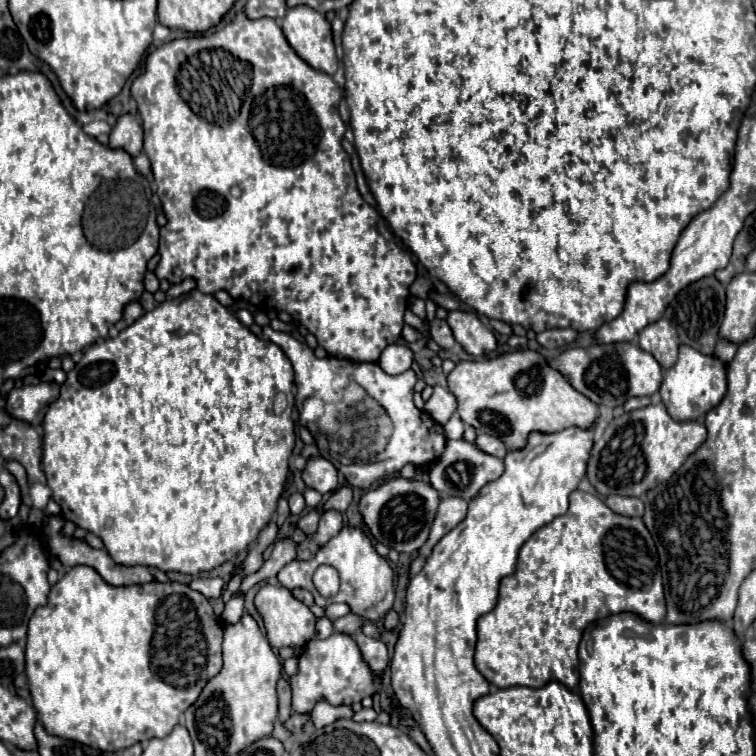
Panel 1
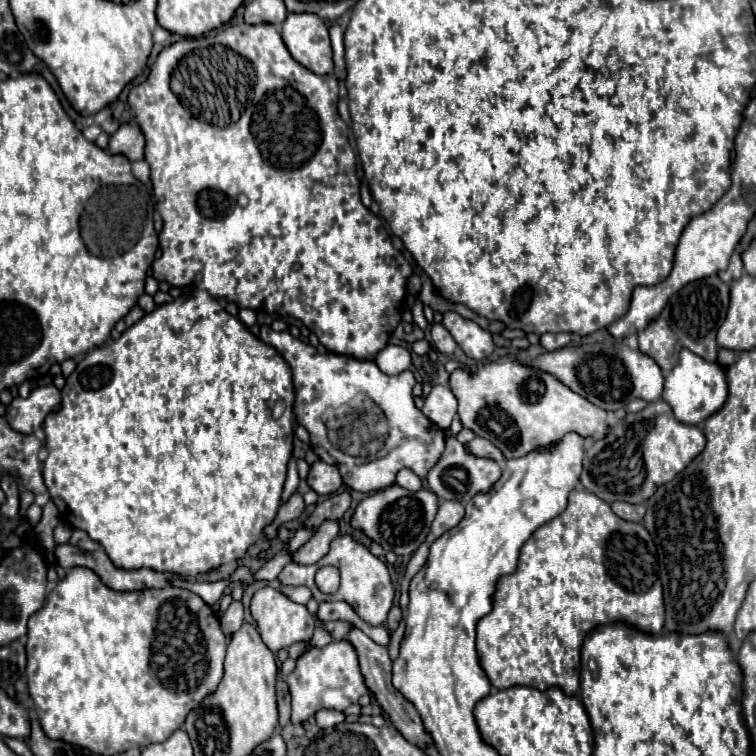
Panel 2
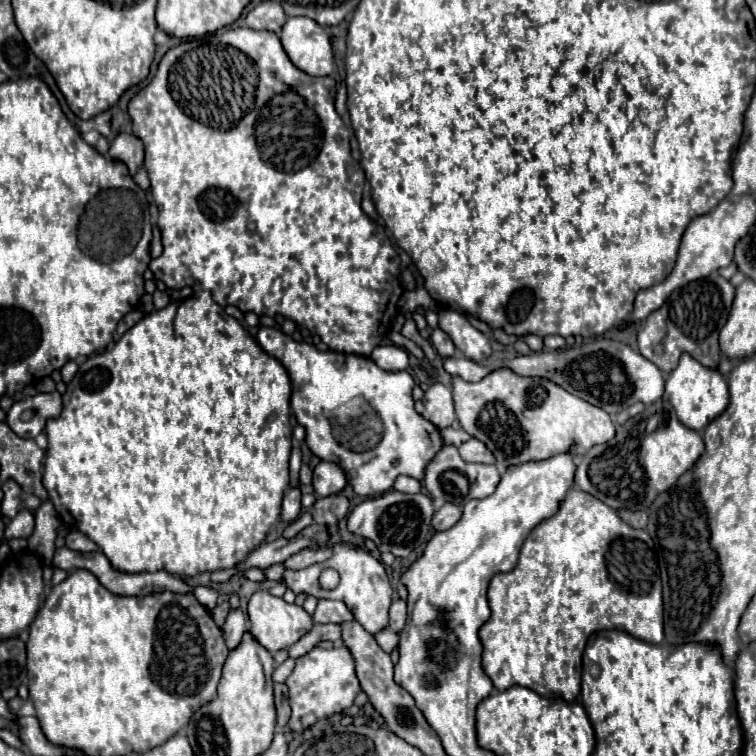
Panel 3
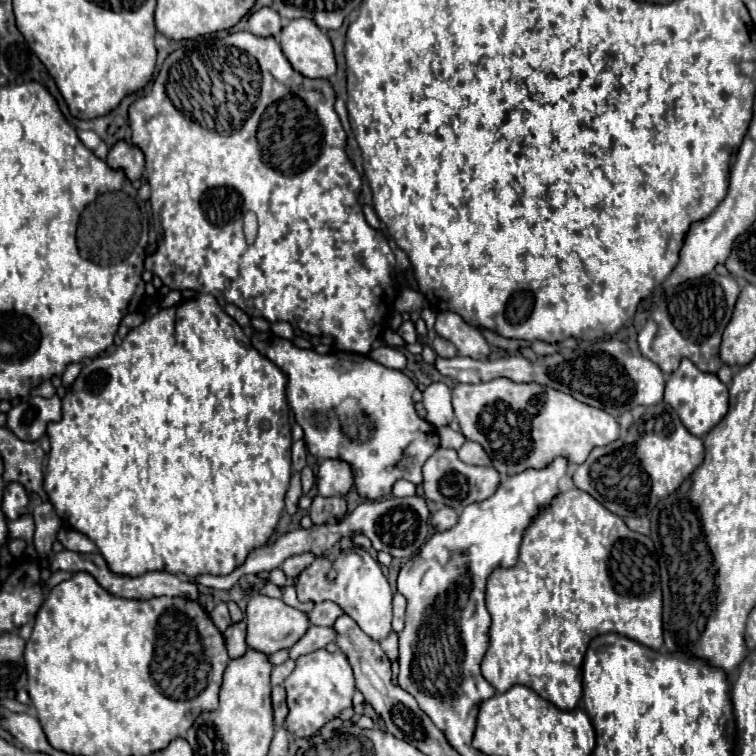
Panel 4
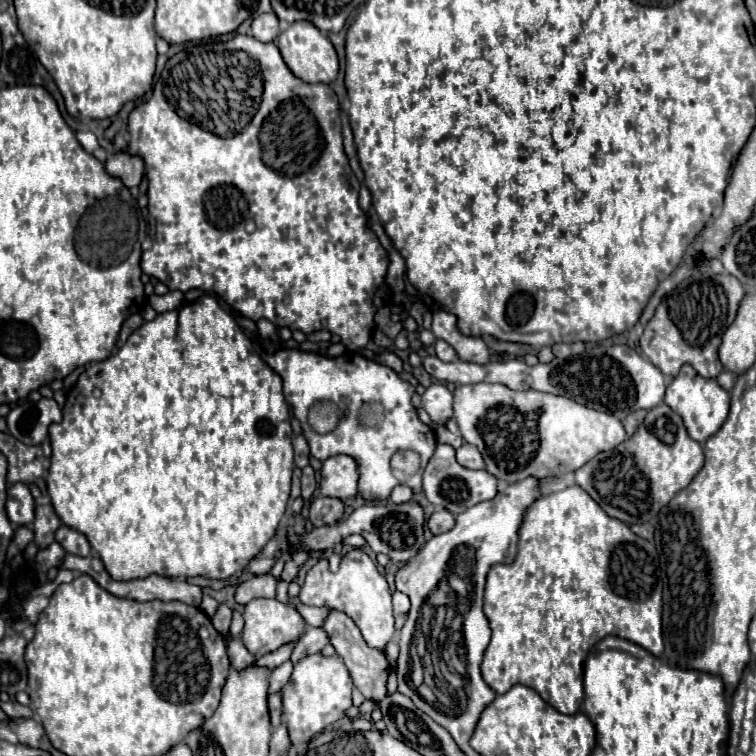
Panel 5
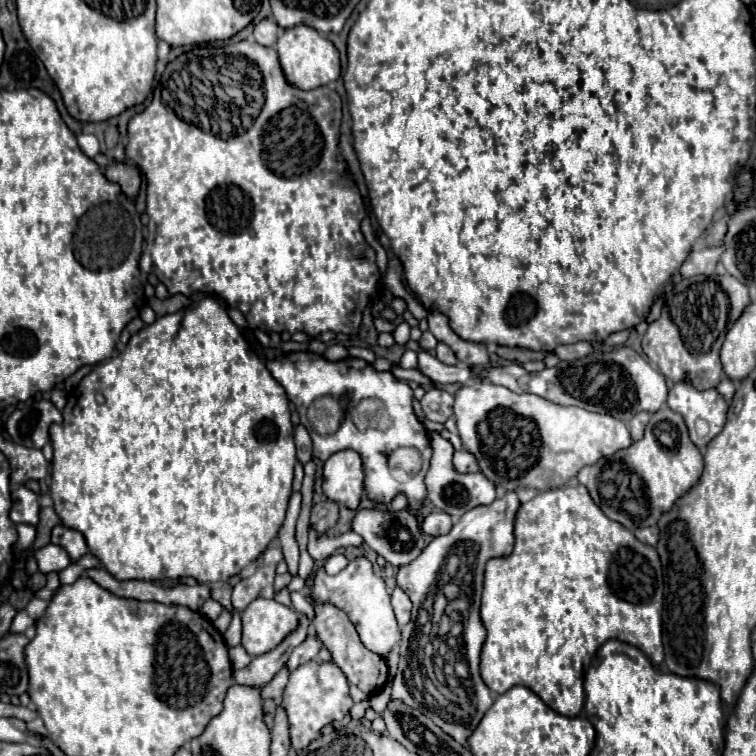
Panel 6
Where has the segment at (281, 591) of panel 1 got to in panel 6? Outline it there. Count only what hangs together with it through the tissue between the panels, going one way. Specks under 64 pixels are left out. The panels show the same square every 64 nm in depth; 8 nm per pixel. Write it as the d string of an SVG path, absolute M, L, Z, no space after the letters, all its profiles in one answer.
M256 598L242 612L242 646L250 656L276 648L298 628L298 612L276 600Z

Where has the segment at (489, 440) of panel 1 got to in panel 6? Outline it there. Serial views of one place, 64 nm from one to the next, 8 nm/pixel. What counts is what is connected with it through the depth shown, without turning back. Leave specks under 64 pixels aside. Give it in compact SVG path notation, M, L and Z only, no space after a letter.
M464 448L454 452L454 466L458 472L478 472L476 456L472 456L472 452L468 452Z

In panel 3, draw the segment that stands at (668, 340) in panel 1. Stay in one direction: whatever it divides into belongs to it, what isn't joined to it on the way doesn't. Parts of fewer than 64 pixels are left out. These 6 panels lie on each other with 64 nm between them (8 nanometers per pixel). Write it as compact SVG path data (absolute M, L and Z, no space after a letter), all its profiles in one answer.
M716 272L674 290L670 298L664 302L664 306L652 312L644 328L638 332L640 354L652 360L666 374L676 368L682 352L692 354L704 366L716 368L720 362L718 332L728 320L730 306L734 300L734 290L736 288Z

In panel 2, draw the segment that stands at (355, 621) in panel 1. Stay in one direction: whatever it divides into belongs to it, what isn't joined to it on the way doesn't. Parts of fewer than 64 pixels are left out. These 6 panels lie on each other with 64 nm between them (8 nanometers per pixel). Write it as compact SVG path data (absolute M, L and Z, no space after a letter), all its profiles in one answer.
M346 620L328 622L328 624L324 624L324 626L326 626L326 630L332 634L332 638L334 638L334 640L342 640L342 638L346 638L346 636L348 636L348 632L352 630L352 624L350 624L350 622L346 622Z

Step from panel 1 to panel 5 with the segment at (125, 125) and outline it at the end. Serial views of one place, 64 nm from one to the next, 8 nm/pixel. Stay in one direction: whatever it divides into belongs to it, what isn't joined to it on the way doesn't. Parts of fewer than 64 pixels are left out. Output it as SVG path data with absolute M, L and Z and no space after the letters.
M116 152L116 154L108 156L106 170L108 170L108 174L118 176L128 188L134 188L142 180L144 162L140 160L140 156L132 156L128 152Z

